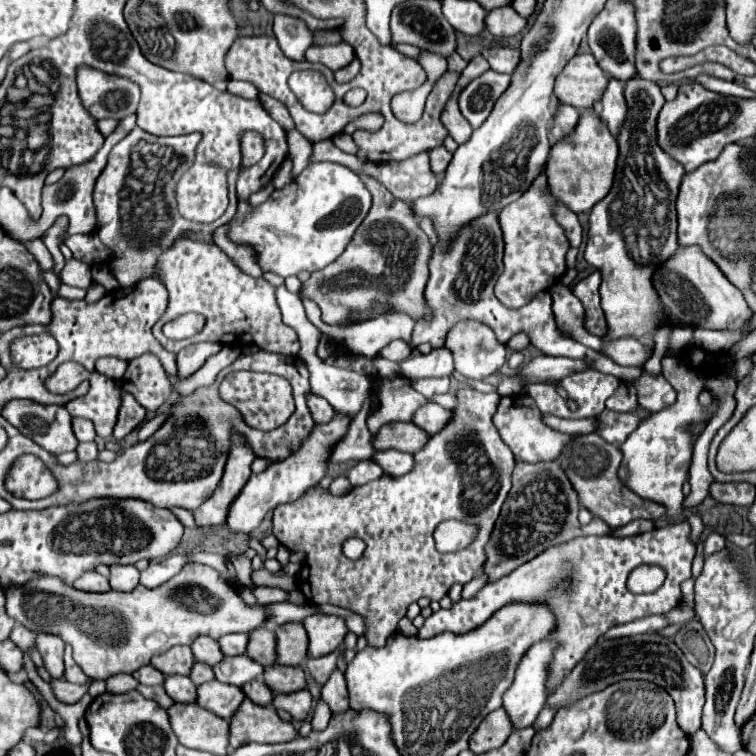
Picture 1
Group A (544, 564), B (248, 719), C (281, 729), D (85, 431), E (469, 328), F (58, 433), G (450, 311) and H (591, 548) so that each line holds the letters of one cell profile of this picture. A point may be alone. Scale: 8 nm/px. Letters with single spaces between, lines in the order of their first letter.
A H
B C
D
E
F
G

